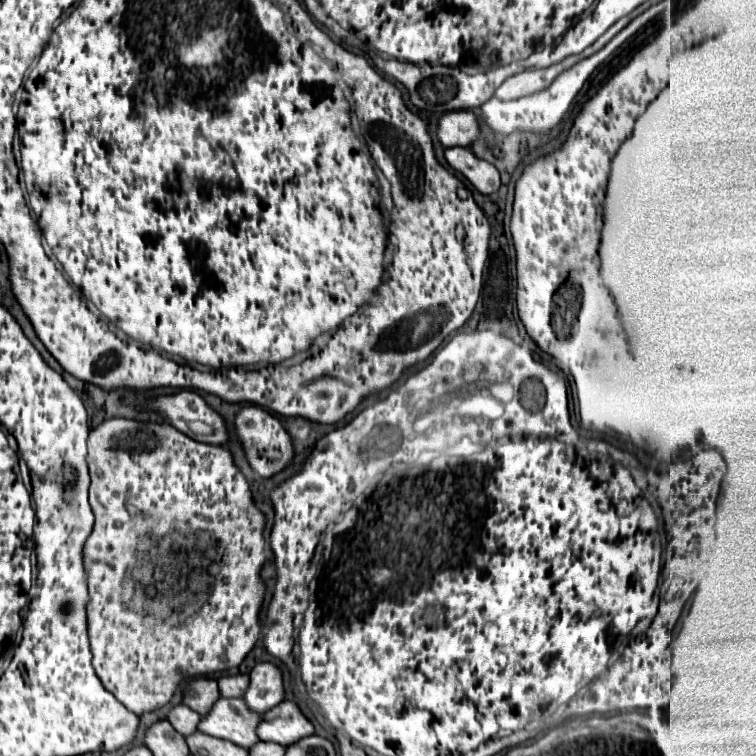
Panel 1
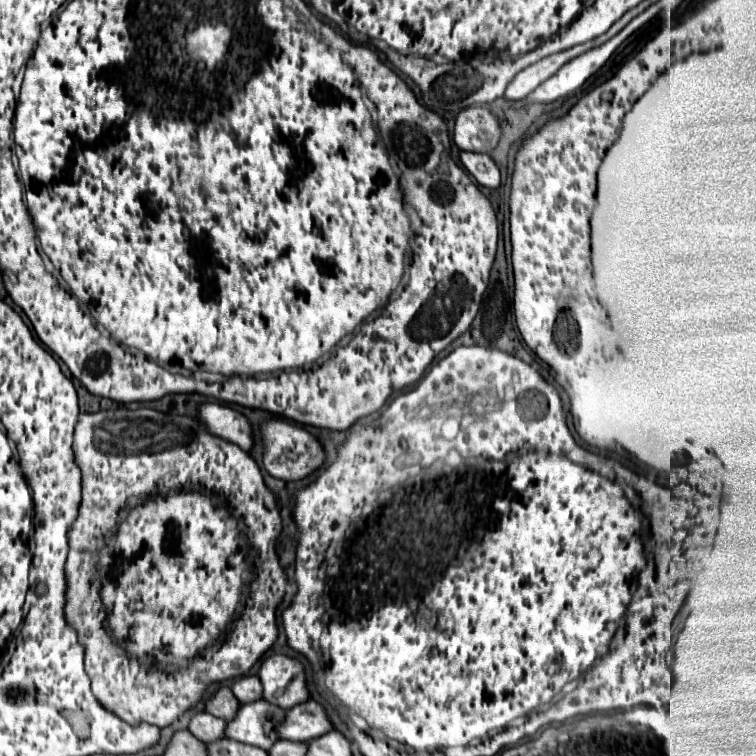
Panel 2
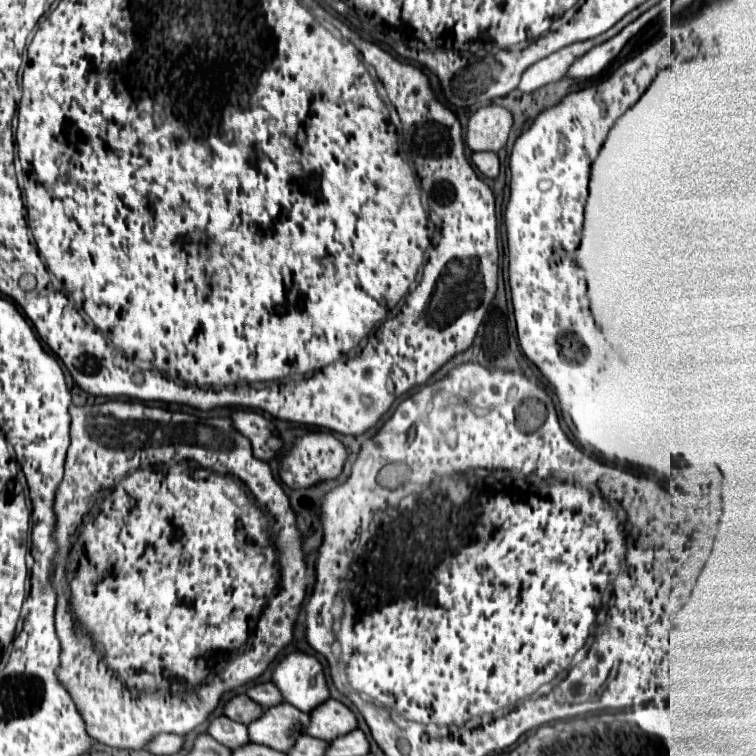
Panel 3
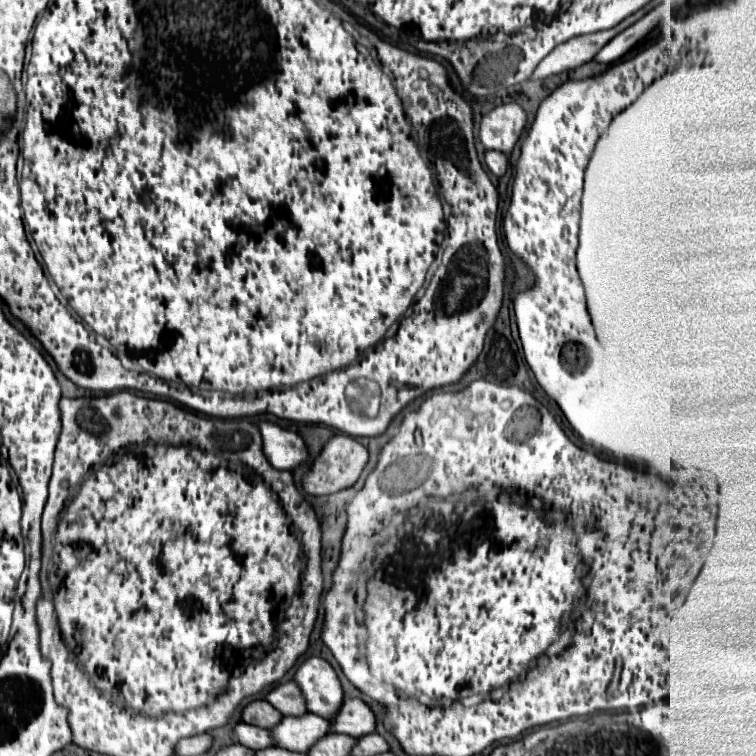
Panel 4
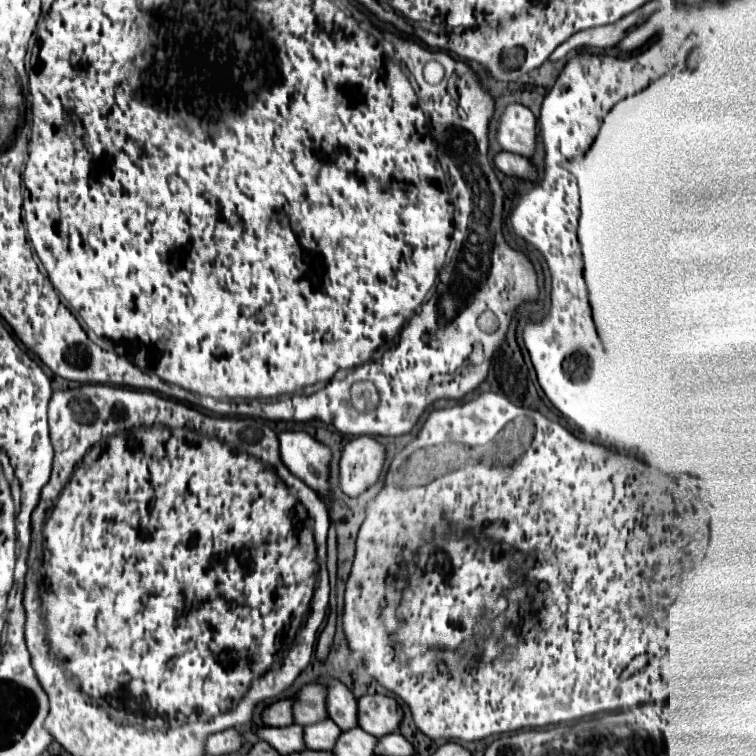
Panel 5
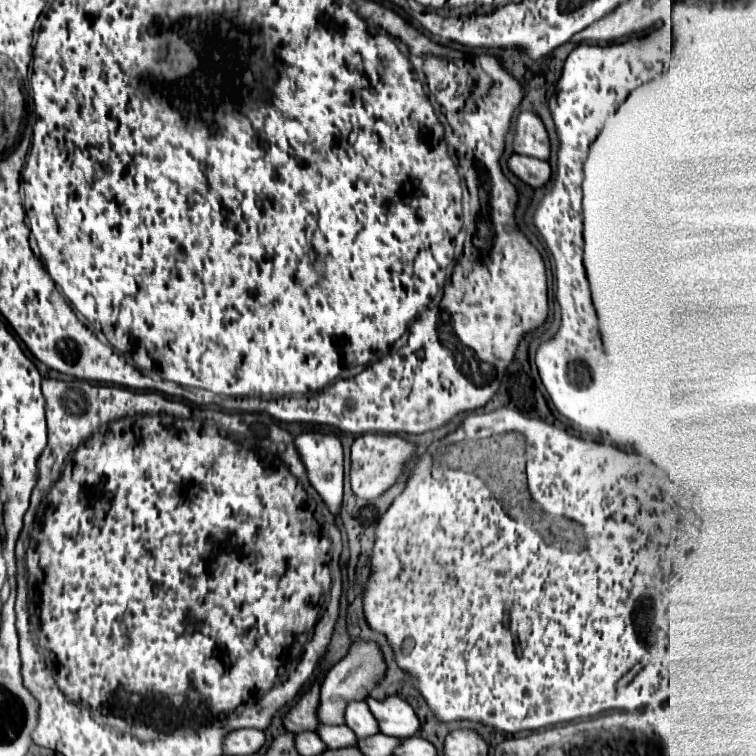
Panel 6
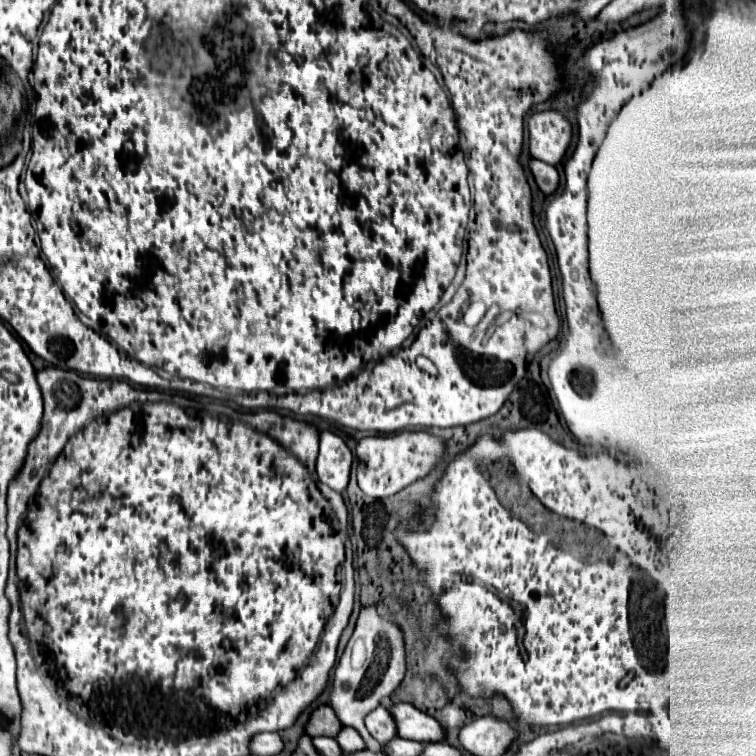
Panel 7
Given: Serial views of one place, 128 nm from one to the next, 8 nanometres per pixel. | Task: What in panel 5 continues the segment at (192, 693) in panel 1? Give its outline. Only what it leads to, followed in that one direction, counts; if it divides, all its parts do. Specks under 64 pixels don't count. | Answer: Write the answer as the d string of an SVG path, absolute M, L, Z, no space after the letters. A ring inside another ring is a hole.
M278 700L262 710L262 722L266 726L290 726L292 724L292 710L288 700Z

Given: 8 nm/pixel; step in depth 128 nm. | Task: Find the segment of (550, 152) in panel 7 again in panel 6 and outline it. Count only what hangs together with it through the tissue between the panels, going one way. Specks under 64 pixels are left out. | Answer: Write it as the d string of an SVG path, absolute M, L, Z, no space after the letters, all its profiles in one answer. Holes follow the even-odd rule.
M520 112L514 126L512 148L516 154L548 160L550 142L542 120L534 112Z

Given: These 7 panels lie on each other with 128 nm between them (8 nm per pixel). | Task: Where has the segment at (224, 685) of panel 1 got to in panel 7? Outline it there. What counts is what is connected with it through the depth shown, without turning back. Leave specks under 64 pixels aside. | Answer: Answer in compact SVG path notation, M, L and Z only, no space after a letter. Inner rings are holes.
M374 606L360 610L356 630L354 630L338 666L334 668L334 676L330 682L330 706L336 712L342 726L352 726L358 730L370 751L381 751L382 746L366 730L364 716L372 708L376 708L382 698L386 698L394 692L394 688L404 678L404 672L406 672L404 642L402 642L402 632L398 630L398 626L384 620ZM352 650L364 652L364 660L360 662L360 666L354 664Z

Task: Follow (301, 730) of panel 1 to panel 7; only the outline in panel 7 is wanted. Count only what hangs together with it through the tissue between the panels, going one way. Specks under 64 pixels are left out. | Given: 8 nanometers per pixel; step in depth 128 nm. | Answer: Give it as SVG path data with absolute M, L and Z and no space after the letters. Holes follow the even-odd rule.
M398 702L398 704L392 704L388 712L392 714L396 722L396 732L400 738L418 740L418 742L442 742L444 740L444 730L440 728L440 724L432 716L414 708L412 704Z

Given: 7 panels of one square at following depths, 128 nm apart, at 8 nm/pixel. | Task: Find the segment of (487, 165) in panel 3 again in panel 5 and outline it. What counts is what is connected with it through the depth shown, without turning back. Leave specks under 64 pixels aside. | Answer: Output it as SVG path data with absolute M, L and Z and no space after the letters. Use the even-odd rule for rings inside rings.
M498 152L494 156L494 166L504 172L506 176L518 176L518 178L528 178L528 180L536 180L536 172L530 164L528 158L512 154L512 152Z

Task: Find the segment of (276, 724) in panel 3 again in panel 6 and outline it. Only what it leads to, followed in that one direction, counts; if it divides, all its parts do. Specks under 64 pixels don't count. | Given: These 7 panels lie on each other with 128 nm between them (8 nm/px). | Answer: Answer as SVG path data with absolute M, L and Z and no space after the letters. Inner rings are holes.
M320 724L316 728L316 734L320 736L320 740L324 740L326 748L356 746L356 734L352 734L352 730L346 726L324 726L324 724Z

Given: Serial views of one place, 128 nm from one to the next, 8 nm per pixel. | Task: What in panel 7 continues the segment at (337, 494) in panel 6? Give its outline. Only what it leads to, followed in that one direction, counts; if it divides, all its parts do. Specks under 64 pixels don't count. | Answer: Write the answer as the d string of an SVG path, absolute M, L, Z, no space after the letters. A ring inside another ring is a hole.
M320 432L320 450L316 458L318 480L330 486L334 492L344 492L350 478L352 452L344 440L332 432Z

